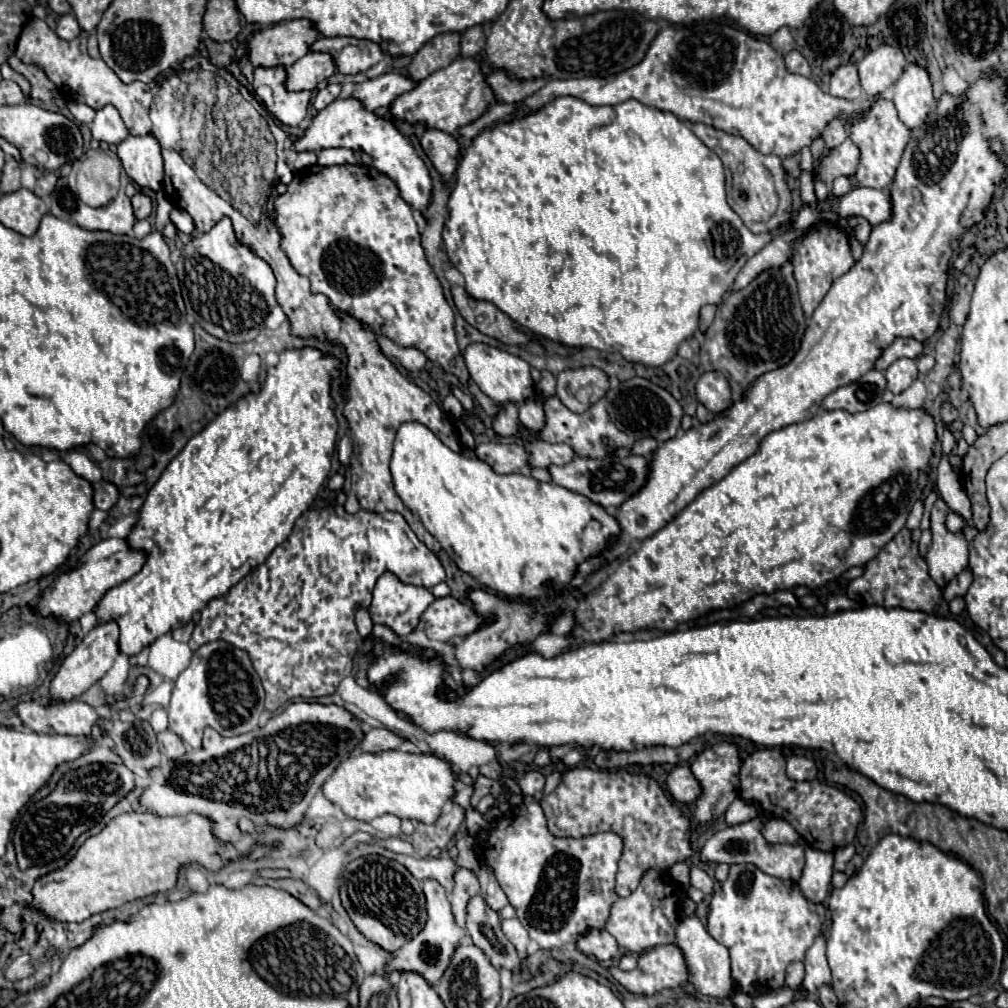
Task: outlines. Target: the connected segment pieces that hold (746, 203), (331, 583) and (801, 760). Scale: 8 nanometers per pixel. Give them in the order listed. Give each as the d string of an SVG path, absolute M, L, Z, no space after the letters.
M689 123L691 131L719 155L727 177L727 201L753 233L771 231L791 219L791 191L785 181L781 157L755 151L743 137L717 131L705 123Z
M343 507L309 509L309 511L305 511L305 513L297 519L297 523L295 523L291 535L289 535L281 545L277 545L277 549L273 549L273 553L267 557L267 561L265 561L263 565L255 567L247 577L243 577L225 597L217 597L217 599L213 599L213 601L207 603L207 607L201 611L201 619L199 619L199 623L197 623L195 631L193 631L193 637L191 637L191 641L189 641L189 647L191 647L193 651L197 651L201 645L205 645L205 643L209 643L209 641L223 639L223 641L227 641L227 643L231 643L231 645L235 645L235 647L239 647L239 649L245 649L245 651L249 653L251 661L253 661L255 671L257 671L259 677L261 677L263 689L265 689L265 693L267 693L265 707L267 707L269 711L277 711L279 707L287 705L291 699L297 699L297 697L313 699L313 697L331 695L331 693L337 691L341 679L347 677L347 675L351 675L353 657L355 657L357 647L359 647L359 643L361 643L361 635L357 633L357 627L355 627L355 609L357 609L359 605L369 607L373 585L375 585L377 577L379 577L383 571L391 571L391 573L395 573L403 583L421 585L421 587L425 587L425 589L431 589L433 585L437 585L437 583L441 583L441 581L445 579L445 569L443 569L441 561L437 559L437 555L431 553L431 551L417 539L417 535L411 531L411 527L407 525L407 521L401 519L399 513L391 513L391 511L387 511L387 513L357 511L357 513L349 515Z
M791 755L787 757L787 777L793 781L811 781L817 777L817 767L807 757Z

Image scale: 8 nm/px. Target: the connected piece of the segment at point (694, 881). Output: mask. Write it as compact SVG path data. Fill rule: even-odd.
M691 865L689 879L691 879L691 885L697 887L697 889L701 889L705 895L713 893L713 879L703 869L699 869L697 865Z

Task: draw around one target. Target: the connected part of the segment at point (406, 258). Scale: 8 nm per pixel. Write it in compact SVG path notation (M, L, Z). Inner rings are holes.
M313 165L299 171L287 185L287 191L275 197L273 211L273 225L277 225L281 233L281 249L293 269L311 281L313 293L323 293L335 309L359 319L377 335L395 341L399 347L423 351L427 359L437 361L445 371L457 375L457 379L467 385L469 371L455 341L453 309L445 301L443 289L425 259L411 207L401 199L397 185L387 175L365 165ZM383 305L393 305L393 319L379 315Z

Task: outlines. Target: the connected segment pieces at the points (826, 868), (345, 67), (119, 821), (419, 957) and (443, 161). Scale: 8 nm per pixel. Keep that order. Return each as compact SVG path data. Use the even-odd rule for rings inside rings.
M807 849L805 851L805 867L799 879L799 887L803 895L815 903L823 903L833 875L833 853Z
M321 37L311 51L329 53L335 59L337 69L345 75L365 73L385 57L385 51L377 43L355 37Z
M121 813L101 833L87 837L63 867L35 879L29 907L61 923L79 923L127 901L173 889L179 867L185 863L201 863L209 871L219 871L237 855L237 849L229 843L219 855L219 841L213 837L211 821L201 815L157 817L153 813Z
M425 879L423 881L423 893L427 897L427 913L429 913L427 923L425 923L423 931L415 939L411 939L403 949L399 949L397 953L393 953L391 963L387 965L387 971L393 971L393 969L399 969L399 971L417 971L431 985L435 985L441 979L441 975L445 973L445 969L449 967L451 955L455 951L455 945L459 945L463 941L465 929L461 929L461 927L455 925L453 913L451 913L451 905L447 901L445 889L441 887L439 881Z
M425 129L421 135L421 147L425 155L433 161L435 169L449 183L455 177L455 169L459 163L459 145L451 133L439 129Z

